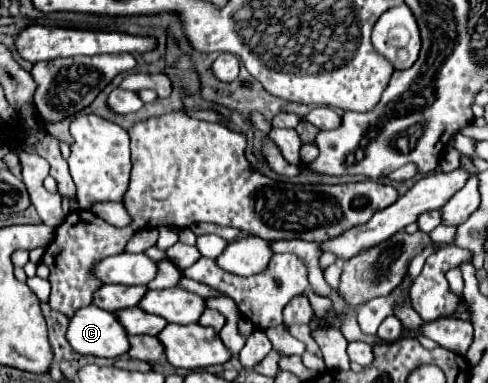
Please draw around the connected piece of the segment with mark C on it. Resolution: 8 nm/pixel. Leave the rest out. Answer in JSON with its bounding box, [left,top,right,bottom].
[67,305,127,357]

